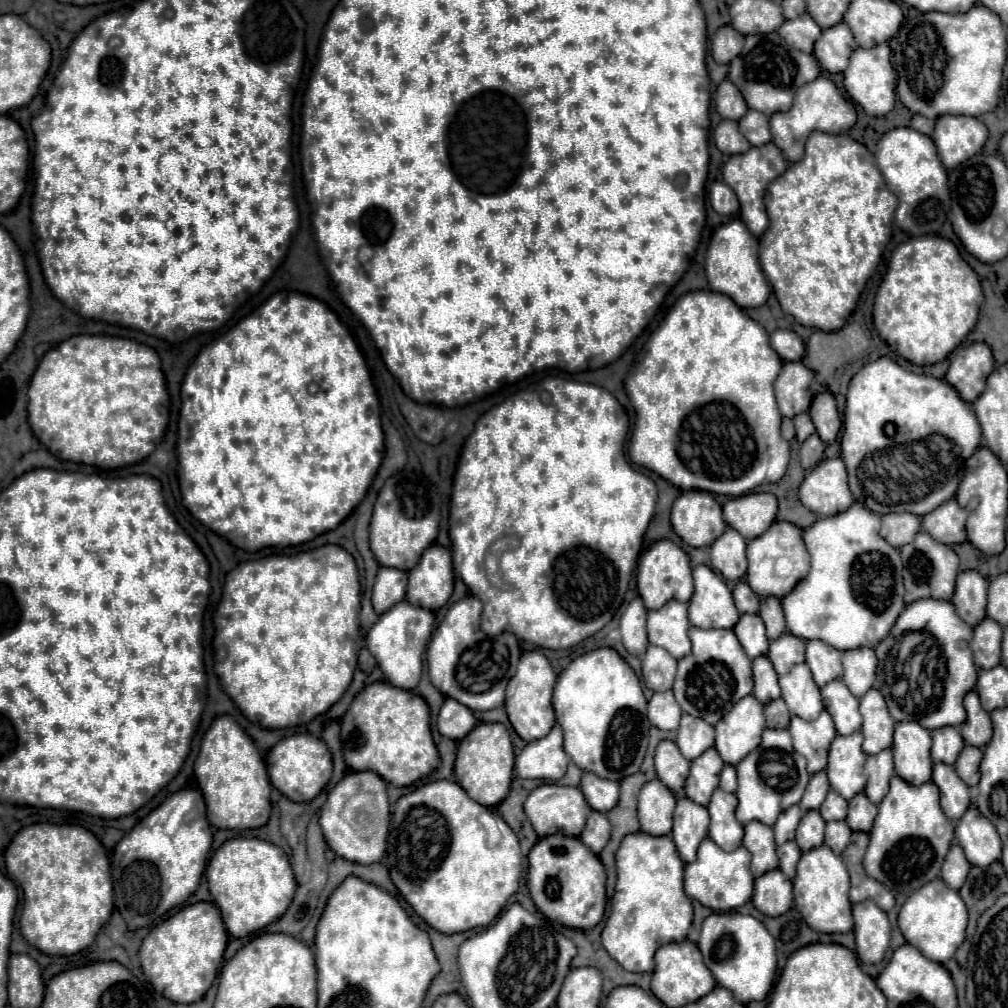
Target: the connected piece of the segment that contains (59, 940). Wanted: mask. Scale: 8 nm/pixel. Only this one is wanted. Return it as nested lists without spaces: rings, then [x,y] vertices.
[[[41,822],[21,828],[5,850],[7,874],[23,888],[23,910],[19,918],[25,940],[51,956],[71,956],[87,948],[113,910],[113,886],[105,846],[83,826]]]

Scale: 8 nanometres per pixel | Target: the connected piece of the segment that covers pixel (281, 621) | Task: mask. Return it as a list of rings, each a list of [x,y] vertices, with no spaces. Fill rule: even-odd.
[[[325,544],[317,550],[301,552],[295,556],[265,556],[261,560],[251,560],[239,564],[235,570],[231,570],[225,578],[223,586],[223,600],[217,606],[215,612],[215,637],[213,640],[214,648],[214,669],[221,680],[223,690],[233,698],[233,702],[239,706],[239,710],[255,724],[263,728],[280,729],[297,726],[297,724],[307,724],[315,716],[327,712],[349,688],[352,682],[355,666],[357,666],[357,636],[359,634],[359,604],[361,604],[361,586],[359,586],[359,574],[353,556],[335,546],[335,544]]]

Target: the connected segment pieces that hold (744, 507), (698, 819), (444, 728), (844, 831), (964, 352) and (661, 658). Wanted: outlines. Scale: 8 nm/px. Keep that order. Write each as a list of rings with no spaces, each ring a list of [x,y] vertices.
[[[753,492],[739,498],[731,498],[723,506],[725,522],[739,530],[745,540],[763,534],[775,520],[777,498],[767,492]]]
[[[679,798],[673,814],[673,842],[683,862],[693,862],[701,840],[707,838],[709,814],[689,798]]]
[[[447,698],[439,712],[439,732],[445,738],[459,740],[459,738],[465,738],[473,730],[473,726],[475,726],[473,712],[461,702]]]
[[[827,822],[827,830],[825,830],[825,844],[835,852],[841,854],[847,846],[851,838],[851,828],[847,826],[847,822]]]
[[[975,342],[951,354],[945,380],[959,392],[965,402],[975,402],[983,392],[985,380],[993,370],[993,354],[985,342]]]
[[[649,646],[643,656],[643,680],[653,692],[665,692],[673,686],[677,660],[659,646]]]

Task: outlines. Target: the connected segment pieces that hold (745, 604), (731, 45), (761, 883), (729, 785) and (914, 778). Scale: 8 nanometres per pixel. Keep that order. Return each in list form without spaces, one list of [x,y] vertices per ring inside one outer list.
[[[739,582],[733,590],[733,600],[735,600],[735,606],[741,614],[749,612],[749,614],[755,614],[759,610],[759,596],[749,588],[747,582]]]
[[[721,26],[711,38],[711,54],[719,64],[729,64],[731,58],[735,58],[741,48],[743,48],[743,34],[739,34],[731,26]]]
[[[779,868],[769,870],[763,876],[755,878],[753,904],[765,916],[785,914],[793,904],[791,880]]]
[[[725,766],[723,772],[721,772],[721,782],[719,782],[719,788],[725,790],[725,792],[735,792],[735,786],[737,786],[737,778],[735,778],[735,768],[733,766]]]
[[[897,722],[891,750],[897,776],[913,786],[931,780],[931,732],[919,722]]]

